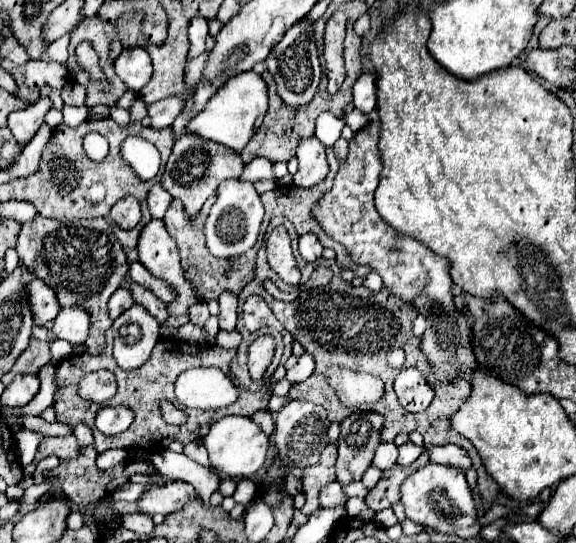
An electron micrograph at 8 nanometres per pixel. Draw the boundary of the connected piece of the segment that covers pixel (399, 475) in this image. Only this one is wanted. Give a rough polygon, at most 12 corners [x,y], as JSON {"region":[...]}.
{"region":[[424,452],[412,466],[394,464],[368,492],[366,504],[374,512],[400,500],[400,484],[428,464]]}

